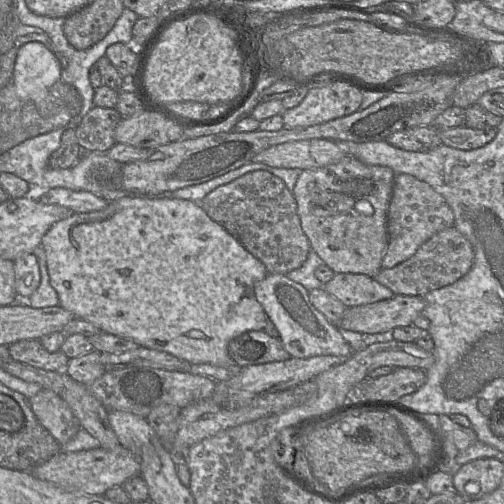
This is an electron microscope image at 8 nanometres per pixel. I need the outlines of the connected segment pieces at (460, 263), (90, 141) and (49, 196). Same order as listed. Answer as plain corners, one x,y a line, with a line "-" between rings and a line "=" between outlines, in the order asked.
451,226
434,234
409,259
393,268
382,268
374,279
389,288
394,295
424,296
462,278
471,269
473,260
474,251
471,243
455,226
=
94,105
75,127
83,152
107,152
116,143
115,130
121,119
116,108
=
31,186
29,193
24,197
33,197
43,204
63,206
74,213
100,211
110,203
92,192
61,187
41,189

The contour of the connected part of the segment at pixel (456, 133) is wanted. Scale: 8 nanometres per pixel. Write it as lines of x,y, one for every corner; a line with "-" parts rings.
466,126
439,129
442,144
459,149
474,150
491,142
497,128
474,129

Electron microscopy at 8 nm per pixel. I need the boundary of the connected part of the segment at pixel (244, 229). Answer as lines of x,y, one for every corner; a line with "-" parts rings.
265,170
249,172
217,187
207,194
200,204
212,220
224,227
247,251
266,266
268,273
286,275
301,267
306,261
311,245
301,227
296,199
284,181
270,172

